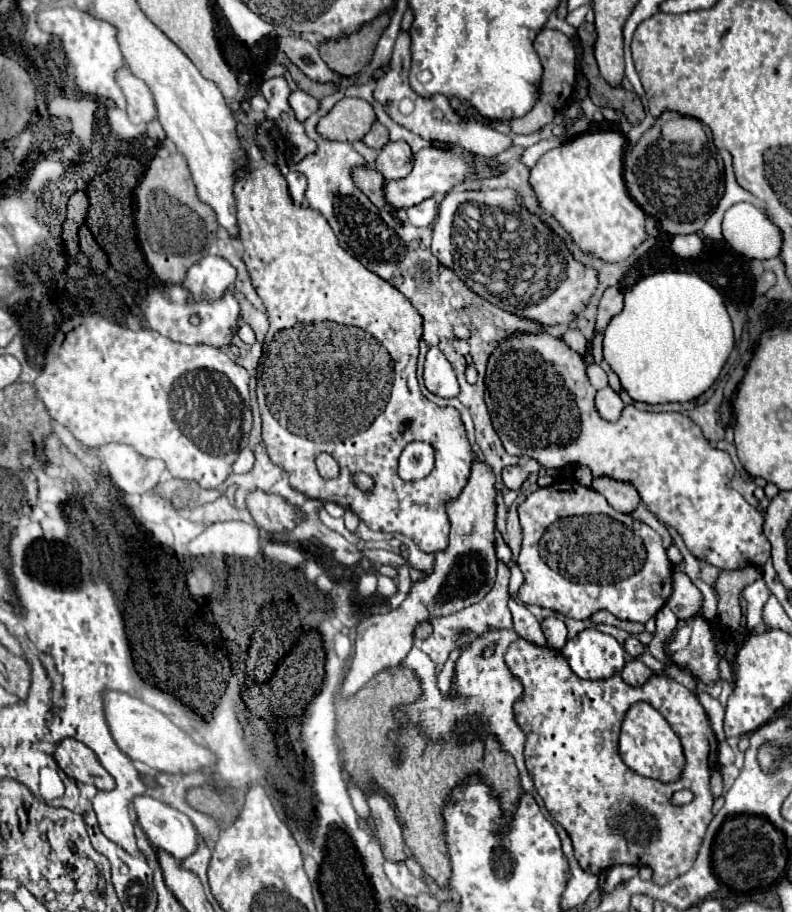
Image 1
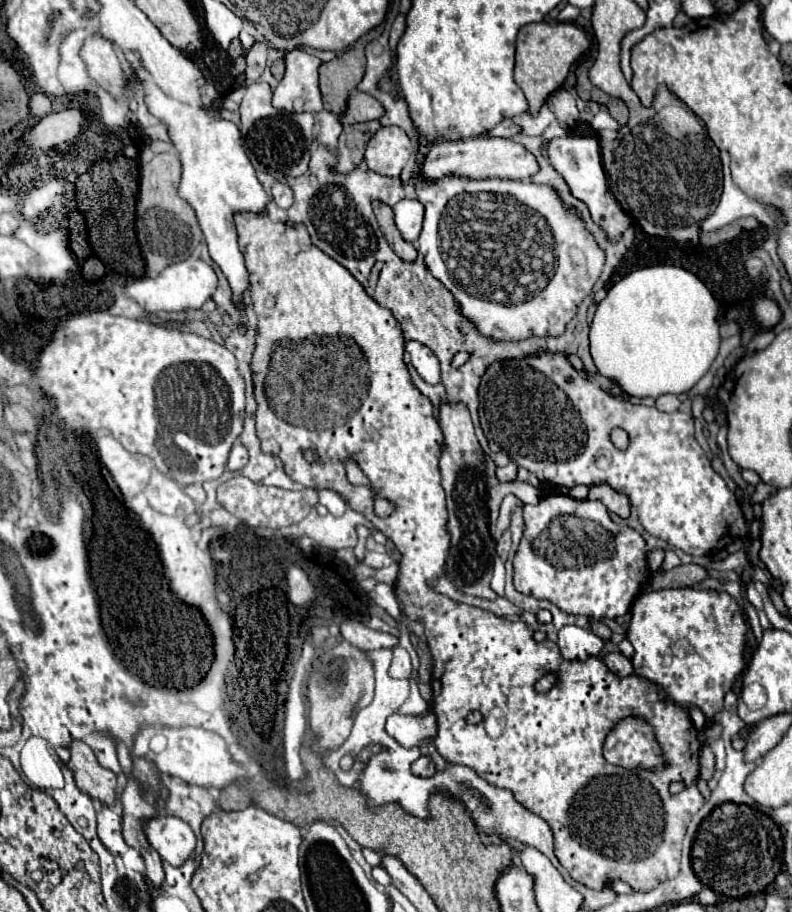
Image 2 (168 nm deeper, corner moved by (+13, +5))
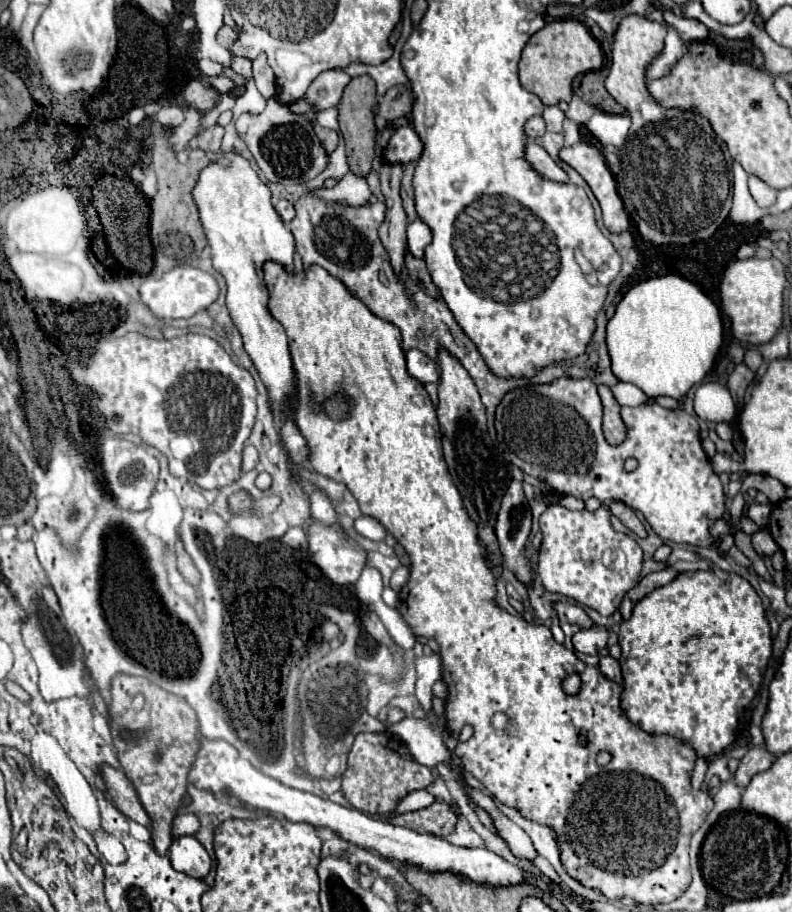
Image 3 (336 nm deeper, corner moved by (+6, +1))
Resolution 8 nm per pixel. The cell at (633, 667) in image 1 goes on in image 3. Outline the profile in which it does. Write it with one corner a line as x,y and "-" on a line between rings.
610,655
600,657
600,665
598,665
598,669
600,669
608,679
612,679
612,681
618,681
618,683
624,681
624,677
622,677
622,669
620,669
620,661
614,659
614,657
610,657

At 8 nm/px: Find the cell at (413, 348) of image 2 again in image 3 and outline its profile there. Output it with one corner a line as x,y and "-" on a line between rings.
420,349
406,351
406,365
408,365
408,373
416,377
420,383
438,383
436,363

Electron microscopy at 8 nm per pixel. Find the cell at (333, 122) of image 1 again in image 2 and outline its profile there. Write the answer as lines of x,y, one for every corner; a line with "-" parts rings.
355,91
349,97
347,111
343,113
341,121
343,123
361,123
361,121
371,121
371,119
381,119
385,113
385,107
371,97
369,93

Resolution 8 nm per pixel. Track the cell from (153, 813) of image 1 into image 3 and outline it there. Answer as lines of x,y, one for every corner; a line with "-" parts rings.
182,835
174,839
174,845
168,849
172,867
176,871
182,871
190,877
206,877
206,873
212,867
212,859
204,845
194,835

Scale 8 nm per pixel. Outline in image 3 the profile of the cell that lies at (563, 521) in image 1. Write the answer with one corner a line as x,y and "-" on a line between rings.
550,505
540,515
540,531
542,545
538,553
536,575
542,581
544,589
550,593
562,593
570,599
580,601
582,605
596,609
600,615
610,617
618,611
624,595
642,579
642,549
630,535
614,531
606,507
600,507
596,511
570,511
560,505

